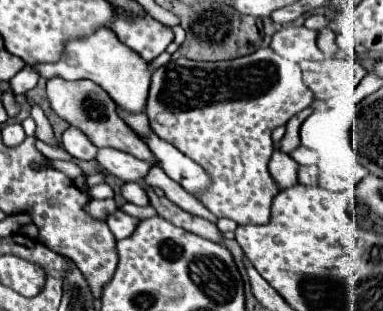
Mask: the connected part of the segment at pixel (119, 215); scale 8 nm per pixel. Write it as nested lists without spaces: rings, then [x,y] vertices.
[[[117,210],[115,214],[111,214],[111,216],[107,218],[107,226],[109,226],[109,230],[113,232],[113,236],[115,236],[117,240],[131,236],[133,230],[137,228],[137,222],[139,222],[137,218],[133,218],[133,216],[129,216],[129,214],[121,212],[121,210]]]

